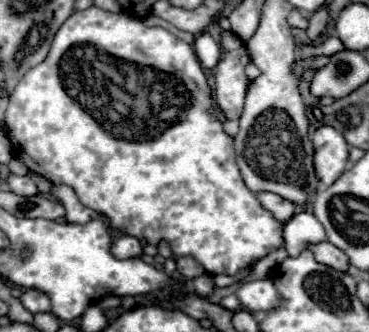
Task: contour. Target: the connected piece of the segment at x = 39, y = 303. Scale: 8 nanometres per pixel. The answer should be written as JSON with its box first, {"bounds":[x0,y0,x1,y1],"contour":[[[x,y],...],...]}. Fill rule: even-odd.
{"bounds":[21,290,51,314],"contour":[[[25,290],[21,296],[21,304],[33,314],[35,312],[51,312],[51,300],[41,290]]]}

